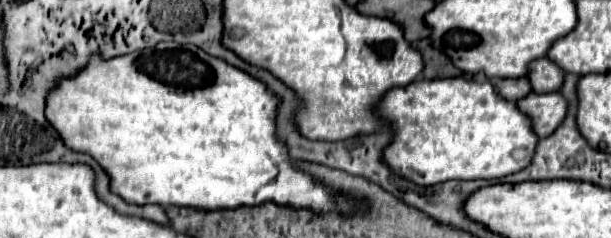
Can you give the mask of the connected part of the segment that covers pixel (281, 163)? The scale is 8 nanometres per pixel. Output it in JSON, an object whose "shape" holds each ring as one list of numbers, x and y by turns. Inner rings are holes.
{"shape":[[157,43,151,49,143,49,137,53,127,53,119,55,115,59,103,59,101,55,91,55,87,61,87,67,79,71,79,75,71,75,71,79,61,79,59,85,55,85,55,91,47,95,47,107,45,115,47,121,63,135,63,143,71,147,73,151,83,151,91,155,107,173,111,179,111,191,125,199,127,203,135,205,147,205,147,203,157,203,157,205,179,205,179,207,197,207,197,209,235,209,241,205,259,205,265,201,273,201,277,205,291,205,291,207,309,207,315,213,327,213,327,211,339,211,339,213,351,213,351,199,345,195,335,193,333,189,323,187,317,183,317,179,299,169,293,167,291,157,287,155,287,147,277,141,275,137,275,109,277,109,279,99,267,91,267,87,261,81,255,81,247,73,243,73,237,67,231,67,223,59,211,57,205,51,201,51,195,45,181,45,181,43]]}

